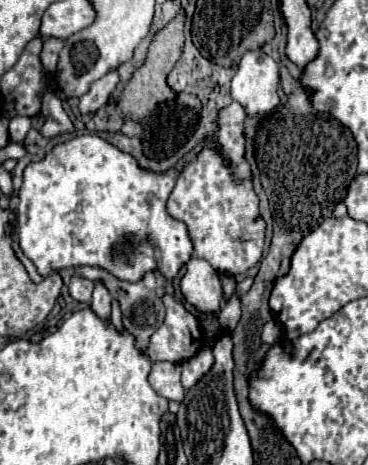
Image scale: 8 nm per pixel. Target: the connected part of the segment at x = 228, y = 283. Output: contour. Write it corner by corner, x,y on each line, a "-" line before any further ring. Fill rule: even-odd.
220,273
220,281
222,281
222,297
230,299
230,295
234,293
234,285
236,285
234,275
232,273

